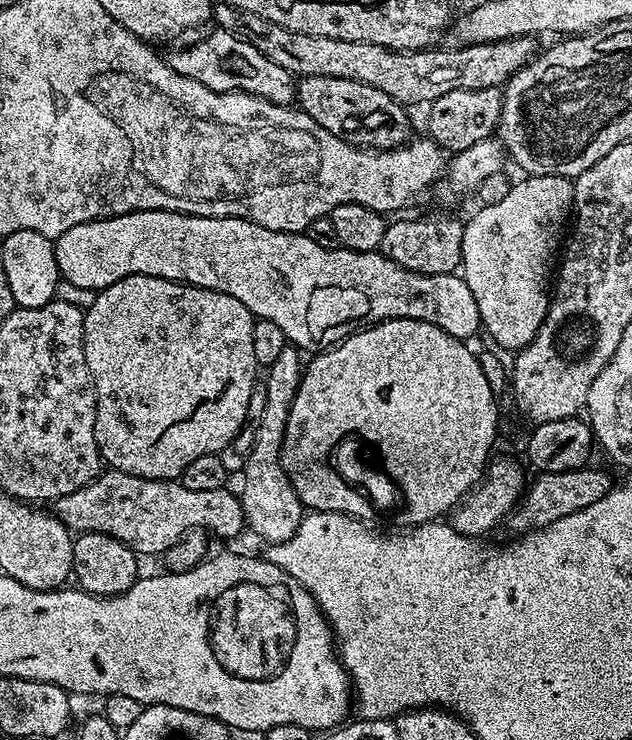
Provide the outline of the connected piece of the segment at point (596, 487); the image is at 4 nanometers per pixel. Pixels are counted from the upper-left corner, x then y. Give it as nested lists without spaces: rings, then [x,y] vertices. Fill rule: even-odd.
[[[593,466],[575,468],[569,472],[542,472],[535,478],[536,481],[527,485],[526,491],[520,498],[511,513],[512,528],[516,534],[535,532],[538,528],[544,528],[553,524],[556,520],[566,518],[594,502],[598,502],[607,492],[612,491],[614,481],[604,472],[599,472]]]

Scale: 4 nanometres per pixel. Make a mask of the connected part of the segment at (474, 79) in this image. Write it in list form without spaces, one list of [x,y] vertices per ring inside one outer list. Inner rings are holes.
[[[226,2],[213,7],[212,20],[219,31],[234,34],[234,38],[242,42],[250,42],[258,54],[266,54],[270,62],[278,62],[278,66],[291,72],[293,77],[350,78],[374,86],[374,90],[382,90],[382,94],[390,94],[390,98],[405,106],[431,105],[432,101],[442,98],[442,94],[450,94],[450,90],[500,88],[538,52],[537,41],[531,36],[499,40],[493,44],[451,46],[445,52],[395,52],[370,42],[346,42],[322,34],[298,34],[286,30],[286,26],[278,26],[278,22],[270,22],[270,18],[246,14],[246,10],[238,10]]]

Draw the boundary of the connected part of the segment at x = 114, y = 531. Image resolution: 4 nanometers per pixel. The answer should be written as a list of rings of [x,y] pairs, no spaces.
[[[104,470],[89,484],[74,490],[74,494],[54,501],[54,514],[73,534],[101,532],[118,538],[141,557],[159,557],[193,530],[213,532],[224,540],[245,531],[239,495],[228,491],[227,487],[186,490],[186,486],[175,480],[147,480],[134,474]]]

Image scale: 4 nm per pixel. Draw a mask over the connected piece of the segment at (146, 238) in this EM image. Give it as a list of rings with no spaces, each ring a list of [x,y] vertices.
[[[166,210],[127,212],[121,216],[110,216],[106,220],[82,222],[82,226],[73,226],[71,230],[66,230],[66,234],[62,234],[54,243],[56,246],[56,261],[58,262],[61,277],[74,286],[86,286],[87,288],[99,290],[127,276],[161,276],[167,280],[182,280],[185,284],[193,284],[199,288],[225,292],[230,294],[230,298],[238,298],[238,302],[242,302],[242,306],[246,306],[246,310],[250,310],[253,317],[274,322],[274,326],[278,326],[278,330],[282,330],[284,339],[289,345],[295,346],[308,354],[326,352],[329,348],[336,347],[346,337],[352,335],[354,326],[371,326],[381,324],[384,320],[421,320],[422,322],[430,322],[439,326],[446,334],[465,342],[471,341],[471,336],[476,331],[479,333],[482,328],[480,315],[478,314],[478,302],[474,302],[474,294],[470,294],[470,286],[466,286],[463,275],[451,272],[446,274],[418,274],[417,272],[411,272],[402,266],[398,266],[398,262],[386,258],[384,253],[379,250],[355,252],[349,248],[341,247],[322,249],[318,242],[312,242],[311,238],[306,234],[271,232],[266,230],[266,226],[258,226],[254,222],[243,220],[237,216],[187,216],[184,212],[167,212]]]

